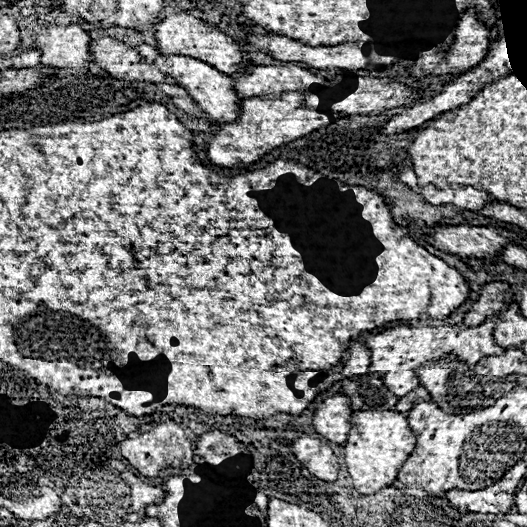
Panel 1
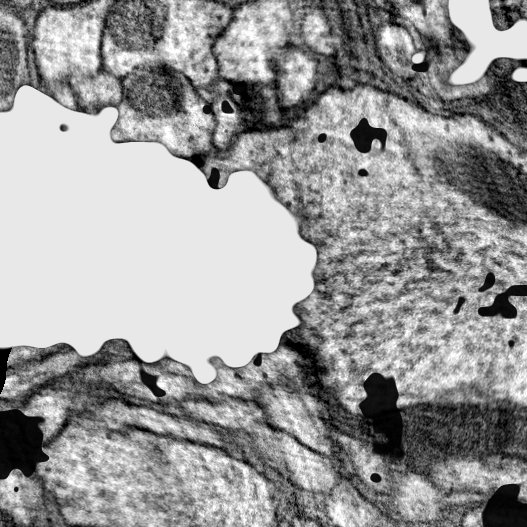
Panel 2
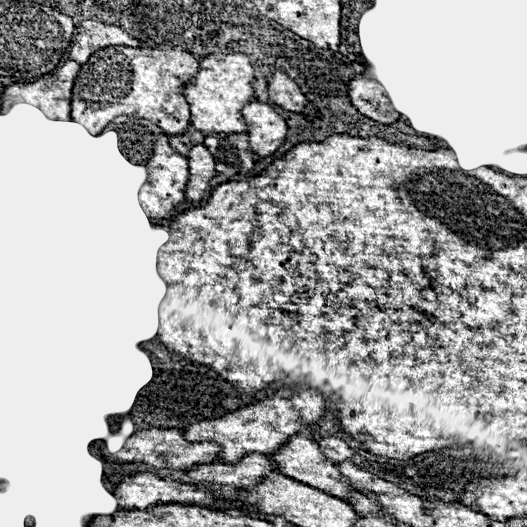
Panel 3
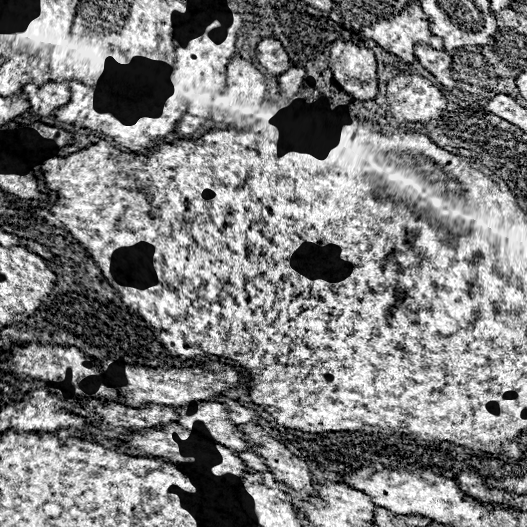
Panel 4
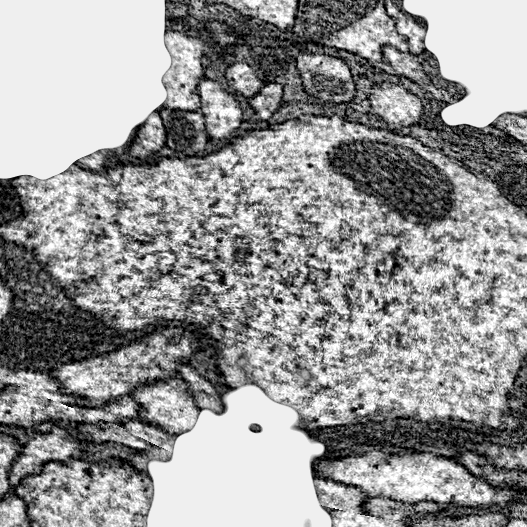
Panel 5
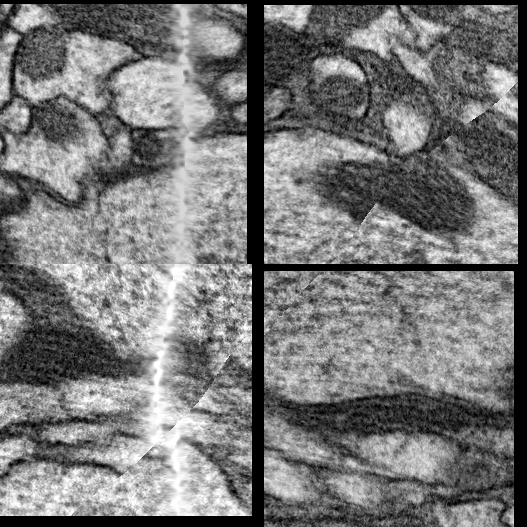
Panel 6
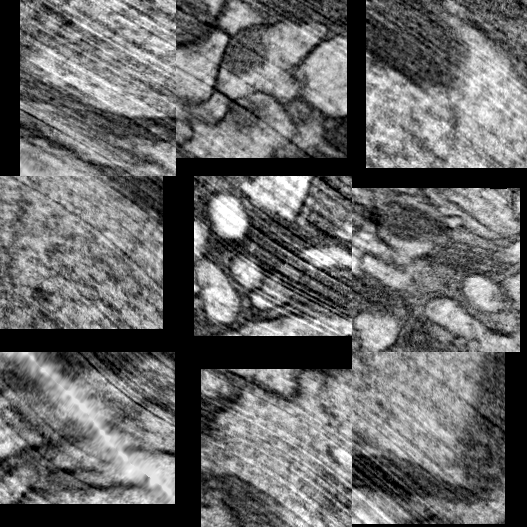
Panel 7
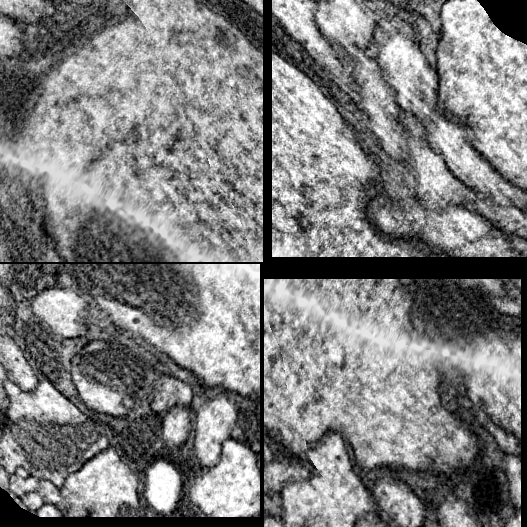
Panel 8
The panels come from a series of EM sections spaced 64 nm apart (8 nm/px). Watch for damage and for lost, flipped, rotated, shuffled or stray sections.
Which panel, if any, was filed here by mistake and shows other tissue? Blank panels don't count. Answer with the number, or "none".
none

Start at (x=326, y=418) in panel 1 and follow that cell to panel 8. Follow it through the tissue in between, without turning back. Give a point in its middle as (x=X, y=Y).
(x=216, y=419)

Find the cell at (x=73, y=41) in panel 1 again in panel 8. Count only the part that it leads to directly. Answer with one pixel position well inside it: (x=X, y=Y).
(x=342, y=20)

